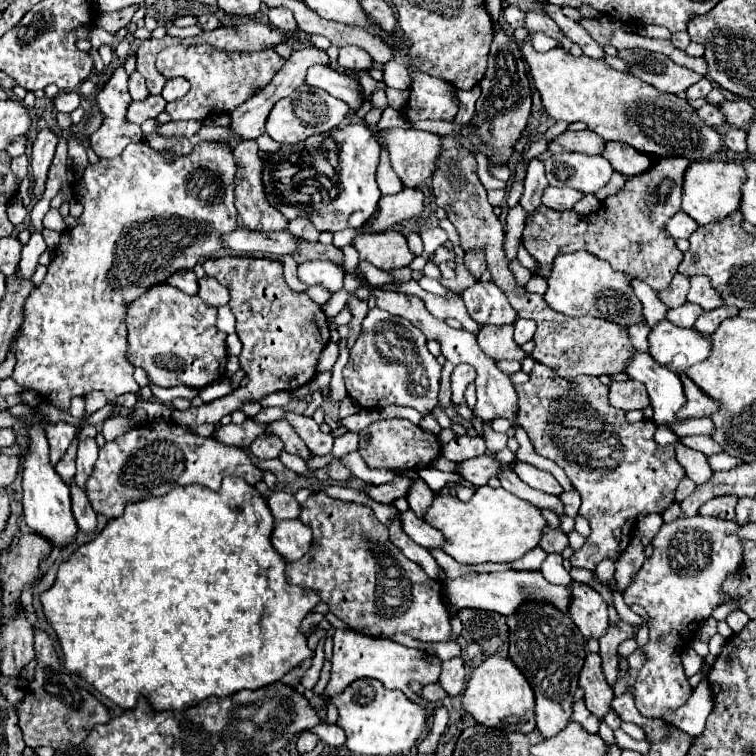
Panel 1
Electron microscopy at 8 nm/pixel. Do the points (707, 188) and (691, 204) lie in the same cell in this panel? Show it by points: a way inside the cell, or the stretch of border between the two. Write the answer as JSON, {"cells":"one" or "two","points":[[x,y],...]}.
{"cells":"one","points":[[697,195]]}

